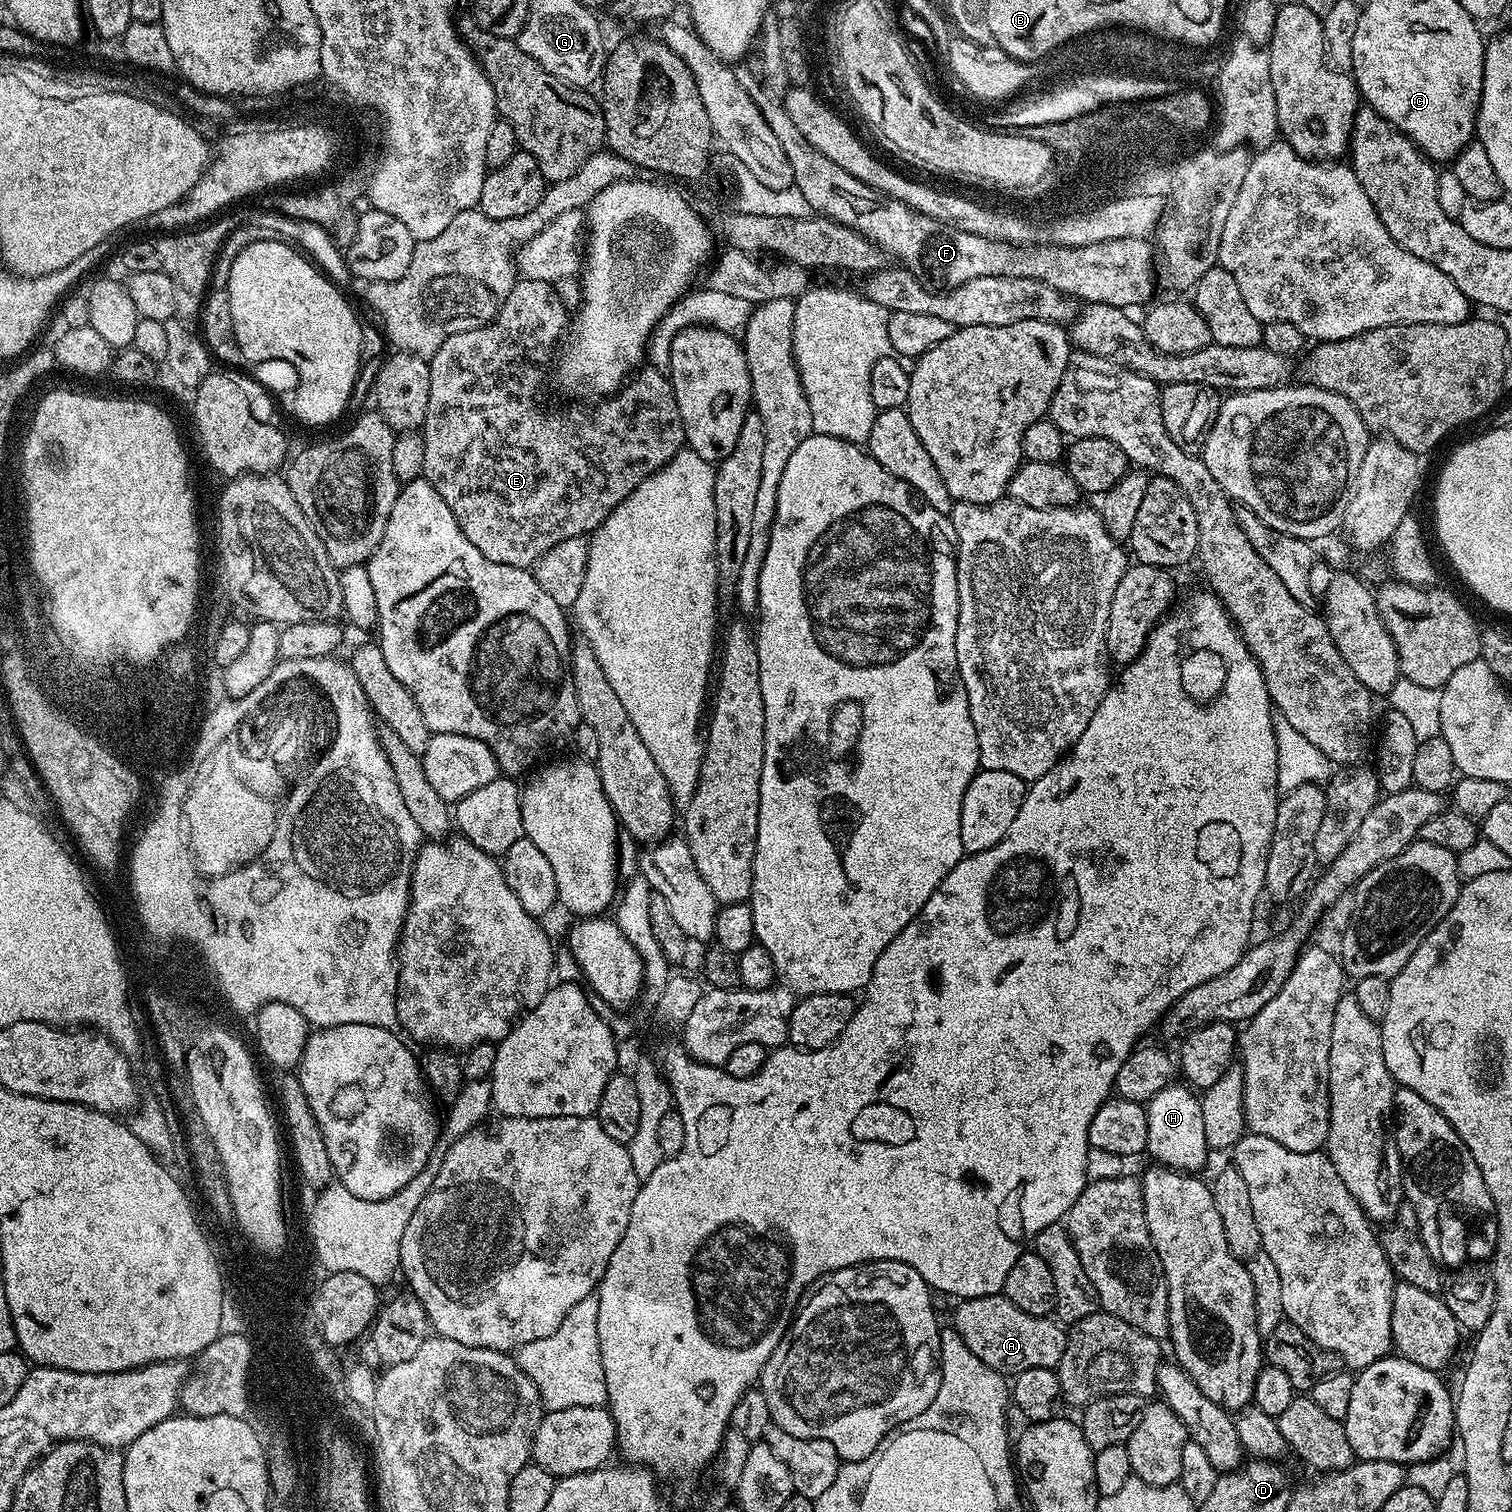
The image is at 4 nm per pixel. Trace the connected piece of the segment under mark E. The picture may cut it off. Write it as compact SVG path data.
M517 279L510 294L506 294L506 302L502 302L499 316L481 328L466 330L462 334L450 334L450 338L446 338L446 342L442 342L442 346L438 346L436 353L430 357L430 402L426 402L426 418L422 429L426 446L426 455L422 461L423 479L428 480L430 486L434 486L434 490L438 490L438 494L442 494L442 502L446 502L446 506L450 506L450 514L454 514L462 534L466 534L466 538L470 538L470 542L474 542L474 546L478 546L478 550L482 550L482 554L486 558L490 558L490 562L498 562L515 568L531 569L536 560L542 558L542 554L546 554L546 550L558 546L558 542L566 542L566 538L575 536L587 537L595 532L600 527L600 523L643 480L662 466L666 466L670 462L670 458L674 458L674 454L678 454L686 444L672 381L665 373L651 366L644 366L633 371L618 391L593 403L596 405L589 412L584 408L568 408L565 412L543 412L540 409L540 387L544 384L544 371L547 370L551 360L553 363L554 353L570 324L570 312L564 309L559 294L552 288L555 287L546 280Z

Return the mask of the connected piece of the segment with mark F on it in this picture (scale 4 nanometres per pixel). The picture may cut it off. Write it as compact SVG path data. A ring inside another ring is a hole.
M737 67L735 74L742 90L754 98L754 106L762 110L762 118L766 118L766 126L774 130L782 150L786 150L786 158L790 158L790 167L794 169L794 187L810 202L813 213L837 220L842 226L850 226L850 230L861 232L891 259L893 256L896 259L893 261L899 262L911 275L931 287L943 290L962 286L962 282L970 282L970 278L1013 276L1041 280L1059 292L1088 304L1109 304L1115 308L1132 310L1135 304L1147 305L1153 299L1152 279L1158 276L1158 272L1152 269L1154 248L1147 239L1118 238L1077 248L1054 244L1037 247L992 241L978 234L967 233L966 230L952 228L911 209L901 201L876 192L842 170L837 163L830 162L825 154L806 142L783 103L776 99L775 91L767 92L760 85L759 78L748 68Z

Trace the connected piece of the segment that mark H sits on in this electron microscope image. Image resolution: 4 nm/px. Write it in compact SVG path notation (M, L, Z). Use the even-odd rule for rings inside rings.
M1179 1083L1167 1084L1165 1088L1158 1090L1158 1094L1154 1094L1152 1100L1146 1104L1148 1110L1148 1147L1146 1152L1147 1155L1153 1156L1151 1159L1155 1163L1163 1164L1165 1168L1173 1168L1176 1172L1196 1174L1201 1171L1199 1168L1207 1162L1208 1155L1210 1155L1205 1123L1202 1122L1201 1097L1191 1087Z

